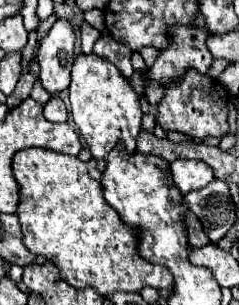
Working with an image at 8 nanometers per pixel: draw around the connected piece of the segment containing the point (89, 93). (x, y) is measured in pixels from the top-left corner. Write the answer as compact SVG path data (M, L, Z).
M79 53L73 63L71 71L71 87L69 87L69 101L71 101L71 117L87 141L91 155L97 159L99 169L103 171L107 163L109 151L121 141L127 153L135 151L135 141L141 129L141 103L139 95L131 87L129 79L121 75L121 71L109 63L105 57L95 53L85 55Z

